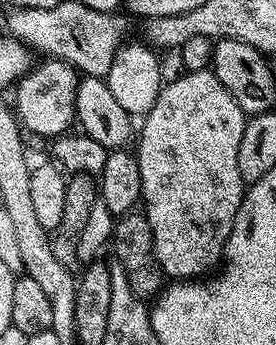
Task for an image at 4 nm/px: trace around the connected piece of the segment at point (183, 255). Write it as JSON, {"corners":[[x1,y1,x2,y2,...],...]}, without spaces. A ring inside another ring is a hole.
{"corners":[[212,69,185,72,180,76,182,78,177,78,174,82,166,81,162,85,155,104,143,116,142,122,145,123,142,126,140,123,139,137,135,142,135,153,139,164,139,176,141,177,143,213,145,219,151,224,153,247,155,248,155,256,161,265,162,275,169,280,201,280,212,275,222,265,225,242,231,236,231,228,237,215,237,209,247,189,247,184,241,179,239,172,239,144,246,141,247,138,247,116,241,111,239,104,231,96,231,92,227,92,227,88,223,88,223,84,219,84,219,80,214,76]]}

